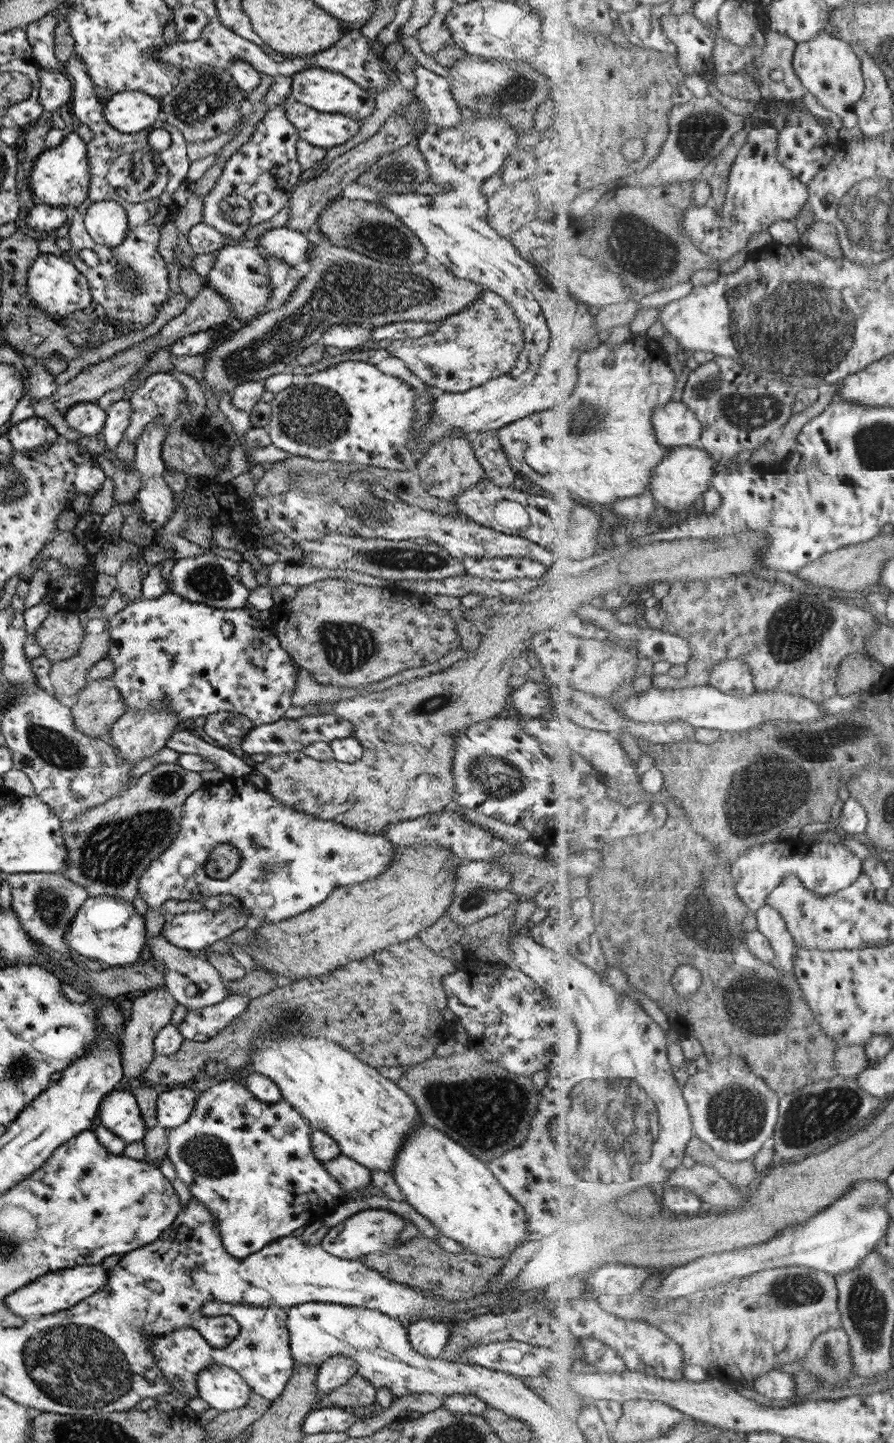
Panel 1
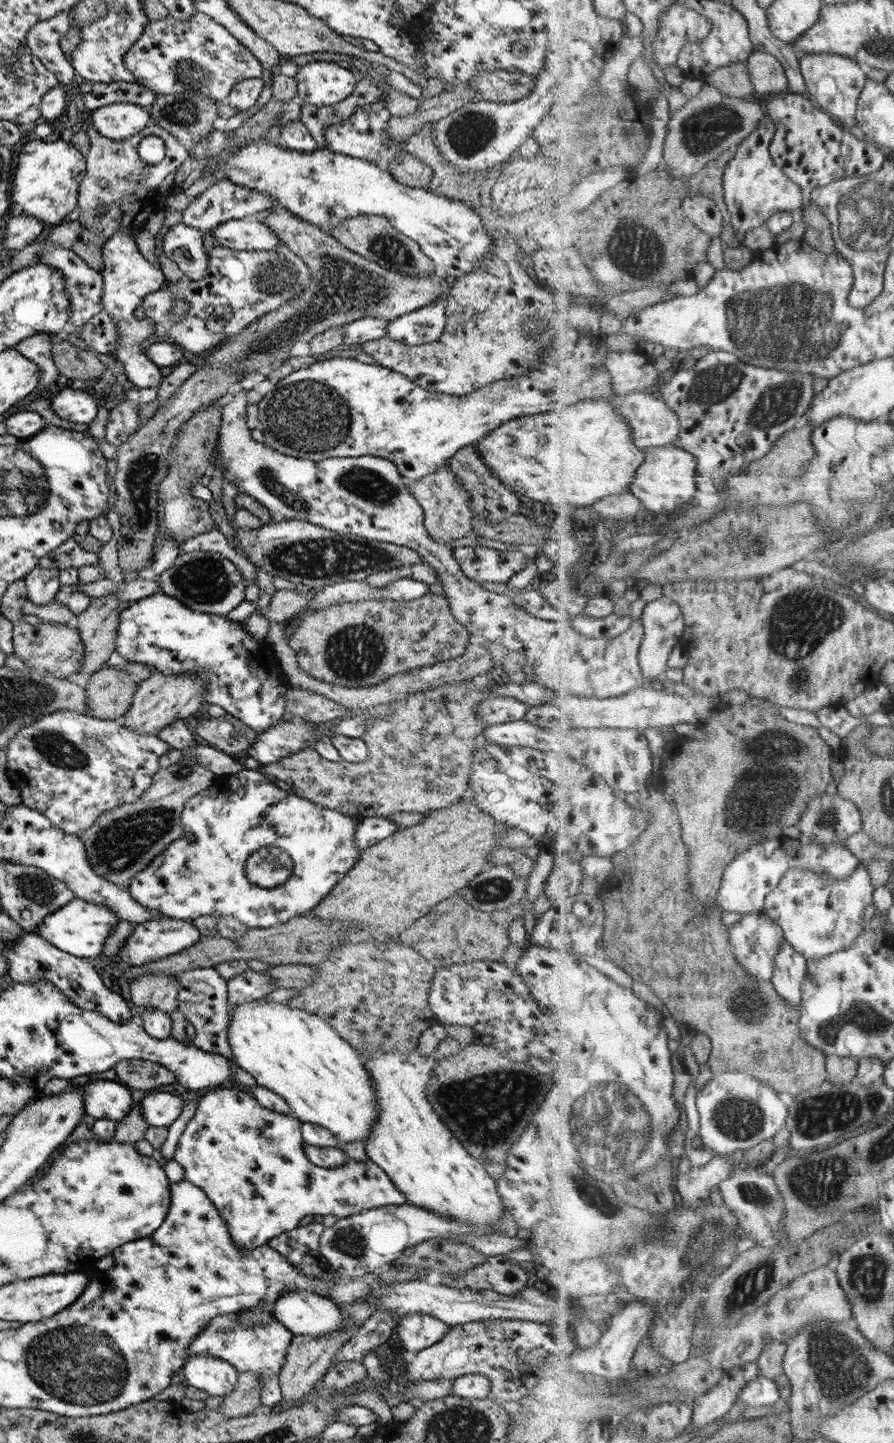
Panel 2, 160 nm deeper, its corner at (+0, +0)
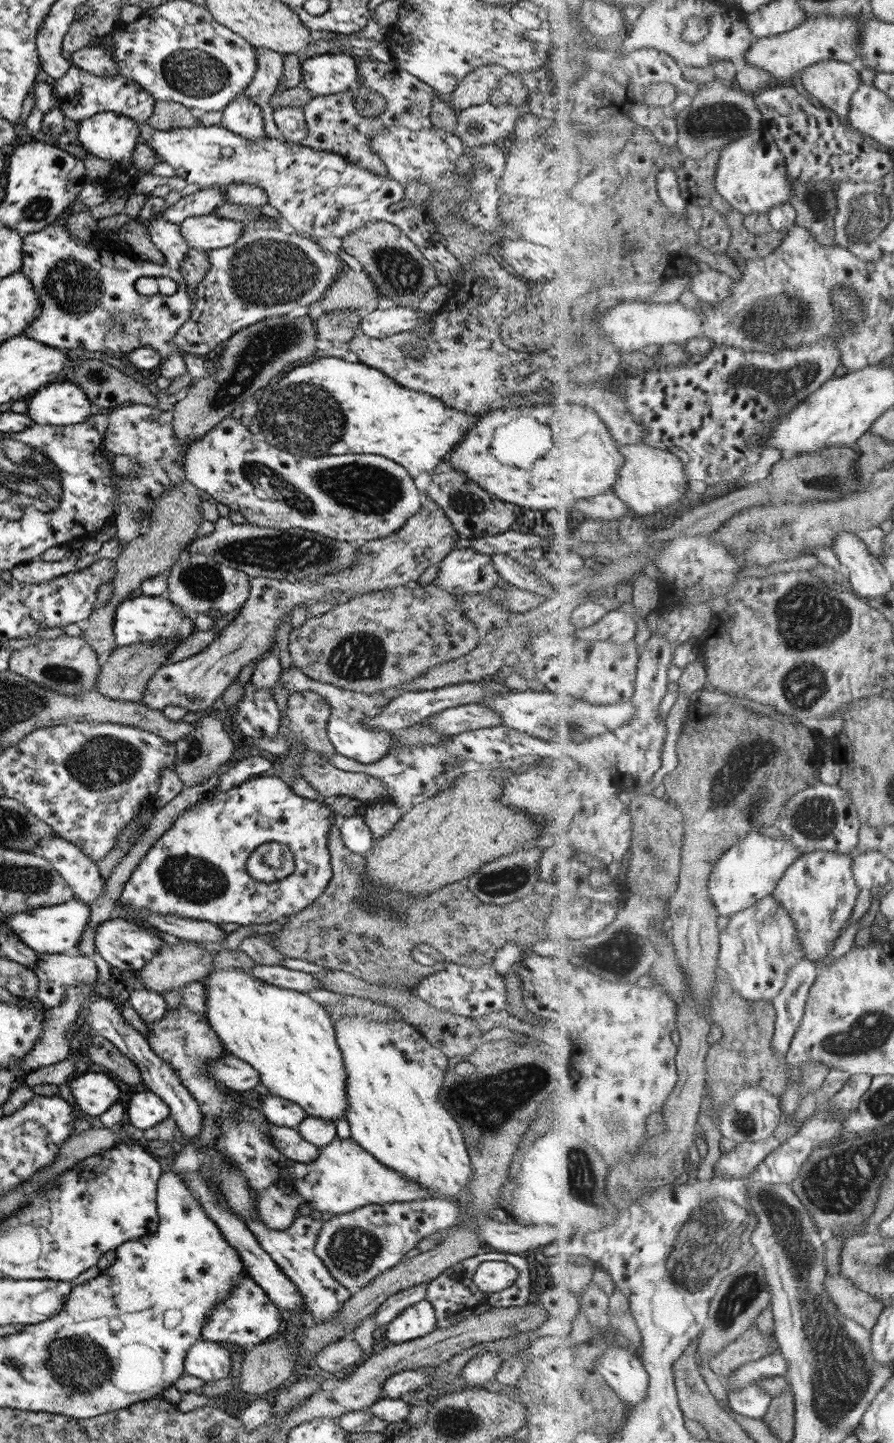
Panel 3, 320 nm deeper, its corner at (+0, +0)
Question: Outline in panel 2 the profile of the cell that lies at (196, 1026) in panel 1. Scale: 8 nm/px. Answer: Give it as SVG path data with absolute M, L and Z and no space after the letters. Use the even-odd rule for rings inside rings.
M247 967L242 973L226 981L228 1008L261 999L275 988L274 982L263 971L255 972Z

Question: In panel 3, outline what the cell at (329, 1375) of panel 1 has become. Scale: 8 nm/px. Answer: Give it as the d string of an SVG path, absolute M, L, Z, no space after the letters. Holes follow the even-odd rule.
M419 1283L415 1286L410 1286L409 1288L404 1288L403 1290L400 1290L399 1292L396 1292L395 1294L392 1294L391 1296L388 1296L387 1299L385 1299L375 1310L375 1331L373 1332L373 1335L376 1336L376 1339L378 1338L378 1334L380 1332L383 1332L384 1326L401 1310L405 1307L411 1306L412 1304L415 1304L416 1302L419 1302L420 1300L423 1300L426 1297L426 1283Z

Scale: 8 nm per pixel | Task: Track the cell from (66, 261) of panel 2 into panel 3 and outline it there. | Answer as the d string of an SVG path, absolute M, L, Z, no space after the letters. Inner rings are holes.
M66 210L53 219L47 227L40 231L33 231L22 235L20 271L28 276L33 292L40 302L40 313L26 326L24 333L33 340L48 344L50 347L62 350L81 348L86 352L131 352L143 346L149 346L159 353L160 361L156 374L170 382L186 372L186 368L177 347L174 346L173 337L178 328L189 318L192 303L189 302L186 284L180 273L180 262L189 250L183 240L178 224L169 222L161 217L152 219L147 224L146 233L149 240L159 249L164 261L161 264L140 259L126 247L105 247L104 242L96 235L92 241L82 243L67 232L65 219L69 215ZM137 278L171 278L177 284L171 295L141 295L133 287Z

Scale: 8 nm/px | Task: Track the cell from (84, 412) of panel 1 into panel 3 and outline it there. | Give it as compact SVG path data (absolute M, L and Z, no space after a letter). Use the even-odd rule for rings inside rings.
M67 382L49 383L23 400L27 402L26 416L37 425L81 424L93 407L78 386Z

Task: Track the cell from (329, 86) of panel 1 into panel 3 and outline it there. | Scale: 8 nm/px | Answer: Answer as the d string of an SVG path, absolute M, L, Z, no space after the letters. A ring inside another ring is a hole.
M345 54L313 55L300 60L301 86L309 89L314 96L327 96L341 93L359 82L357 76L357 61Z

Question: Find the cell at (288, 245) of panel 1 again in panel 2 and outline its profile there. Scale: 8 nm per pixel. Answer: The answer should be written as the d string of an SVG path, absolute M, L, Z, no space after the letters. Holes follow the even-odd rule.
M229 219L207 232L215 244L231 250L271 250L279 245L280 238L258 219Z

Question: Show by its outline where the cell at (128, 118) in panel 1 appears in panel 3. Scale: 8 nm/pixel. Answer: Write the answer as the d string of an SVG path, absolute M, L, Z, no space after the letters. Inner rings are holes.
M98 112L77 125L77 142L84 152L101 158L106 165L111 163L128 162L138 141L137 123L128 116L115 112Z

